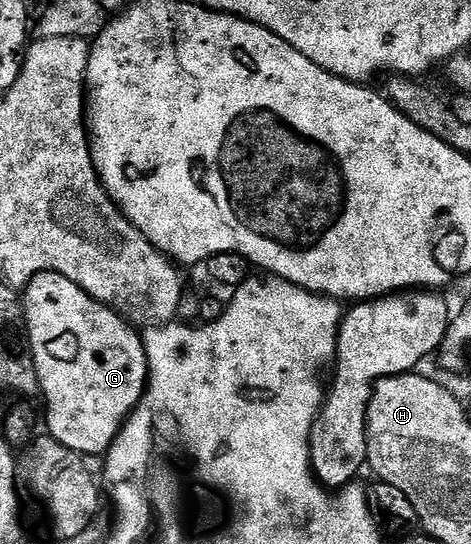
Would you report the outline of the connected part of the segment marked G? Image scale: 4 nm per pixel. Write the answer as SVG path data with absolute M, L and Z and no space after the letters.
M41 272L40 275L33 276L30 279L30 283L25 285L24 288L24 307L26 310L26 339L30 341L32 358L34 359L36 374L38 375L40 396L41 399L46 399L46 428L50 431L47 432L49 439L68 446L68 450L78 453L83 458L91 458L90 456L98 455L101 457L103 454L109 453L111 446L118 440L119 433L122 431L126 421L129 420L130 413L142 402L146 392L149 370L143 337L139 333L137 336L134 333L137 331L127 321L123 320L117 312L107 308L105 304L96 302L88 293L80 290L80 286L76 286L76 282L72 282L55 272Z

